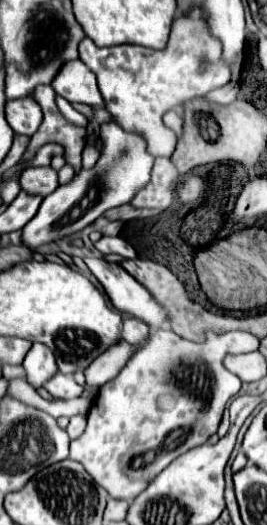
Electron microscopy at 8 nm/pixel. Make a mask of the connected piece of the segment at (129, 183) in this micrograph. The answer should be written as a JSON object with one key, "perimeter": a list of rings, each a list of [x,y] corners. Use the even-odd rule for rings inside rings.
{"perimeter":[[[103,122],[101,140],[103,152],[95,168],[83,168],[79,174],[75,174],[75,178],[69,184],[59,186],[41,202],[41,208],[35,214],[35,218],[29,220],[23,228],[23,246],[27,246],[29,250],[37,250],[39,246],[73,236],[75,232],[93,224],[107,210],[131,202],[137,190],[149,182],[153,158],[145,148],[145,140],[139,134],[125,132],[115,122]]]}

